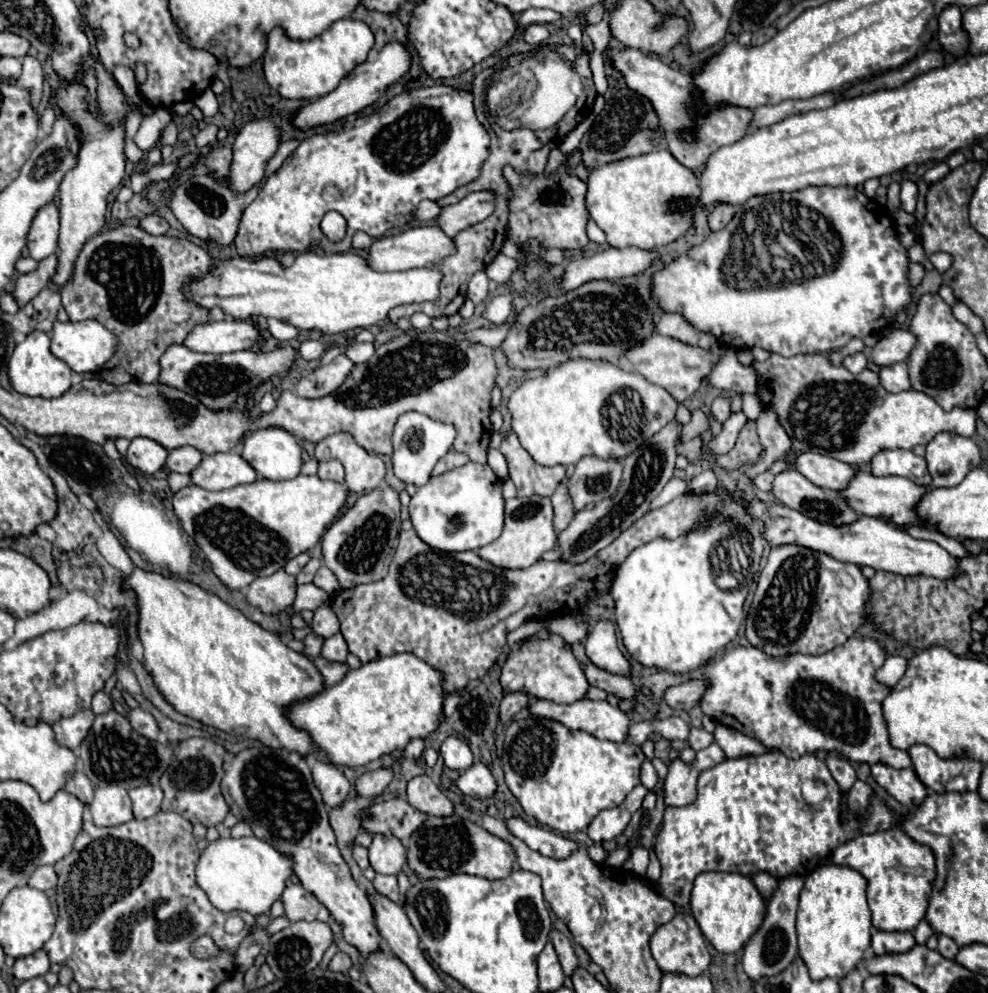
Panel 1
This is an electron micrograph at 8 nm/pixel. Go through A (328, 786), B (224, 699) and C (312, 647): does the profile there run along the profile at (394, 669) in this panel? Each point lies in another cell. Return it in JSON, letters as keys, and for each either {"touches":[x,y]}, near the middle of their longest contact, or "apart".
{"A":{"touches":[328,761]},"B":{"touches":[303,728]},"C":"apart"}

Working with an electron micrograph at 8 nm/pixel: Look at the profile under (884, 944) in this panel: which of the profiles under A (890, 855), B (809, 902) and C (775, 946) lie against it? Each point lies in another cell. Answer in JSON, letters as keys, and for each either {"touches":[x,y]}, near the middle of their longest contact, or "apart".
{"A":{"touches":[892,930]},"B":{"touches":[870,939]},"C":"apart"}

